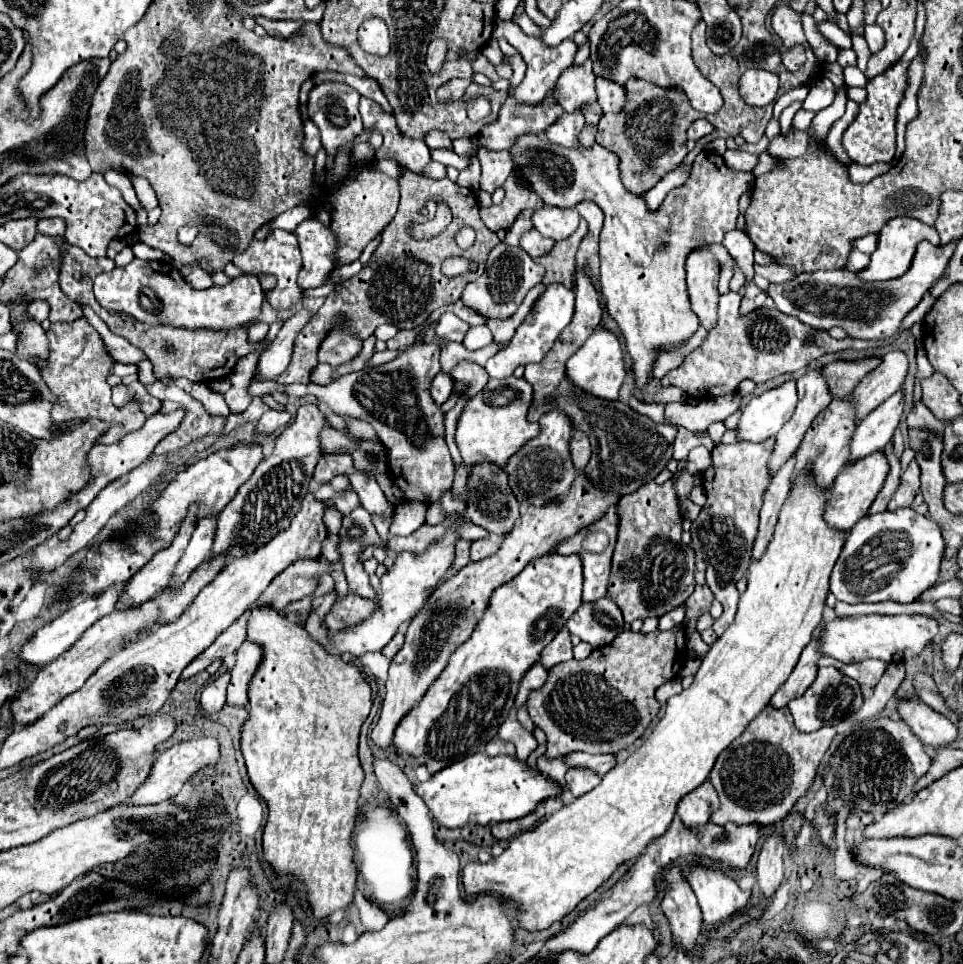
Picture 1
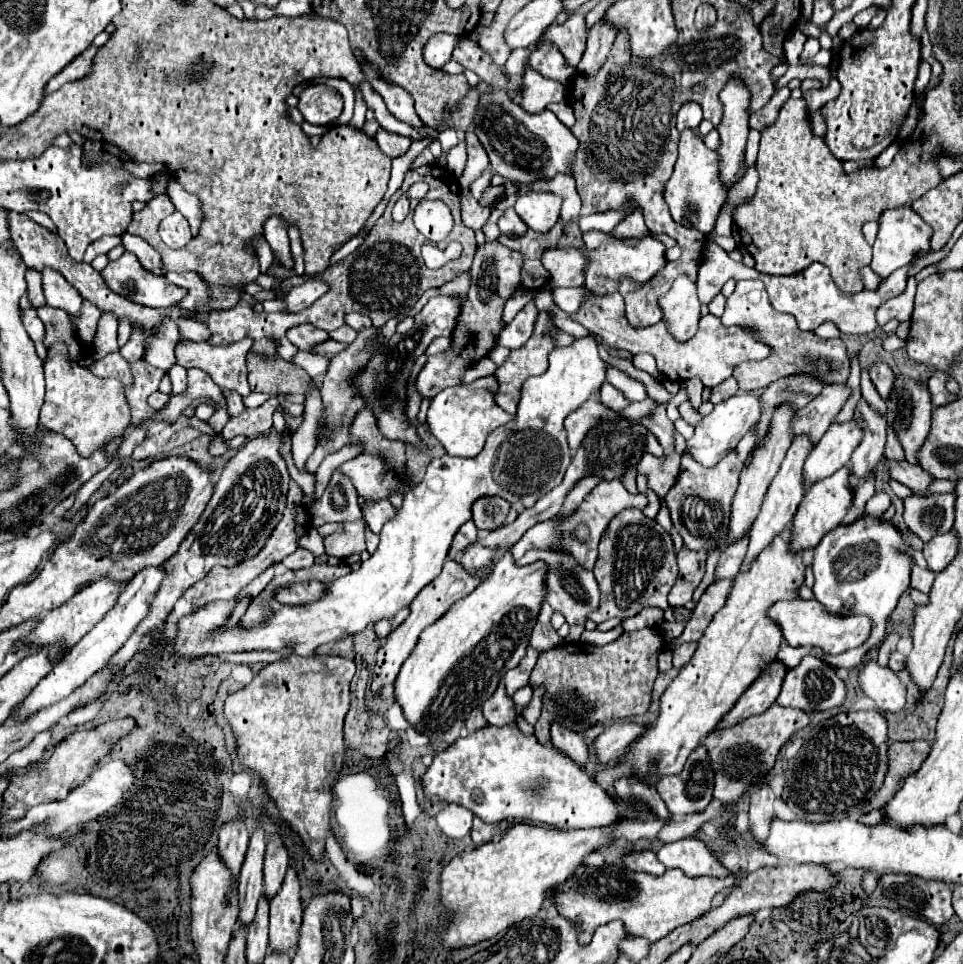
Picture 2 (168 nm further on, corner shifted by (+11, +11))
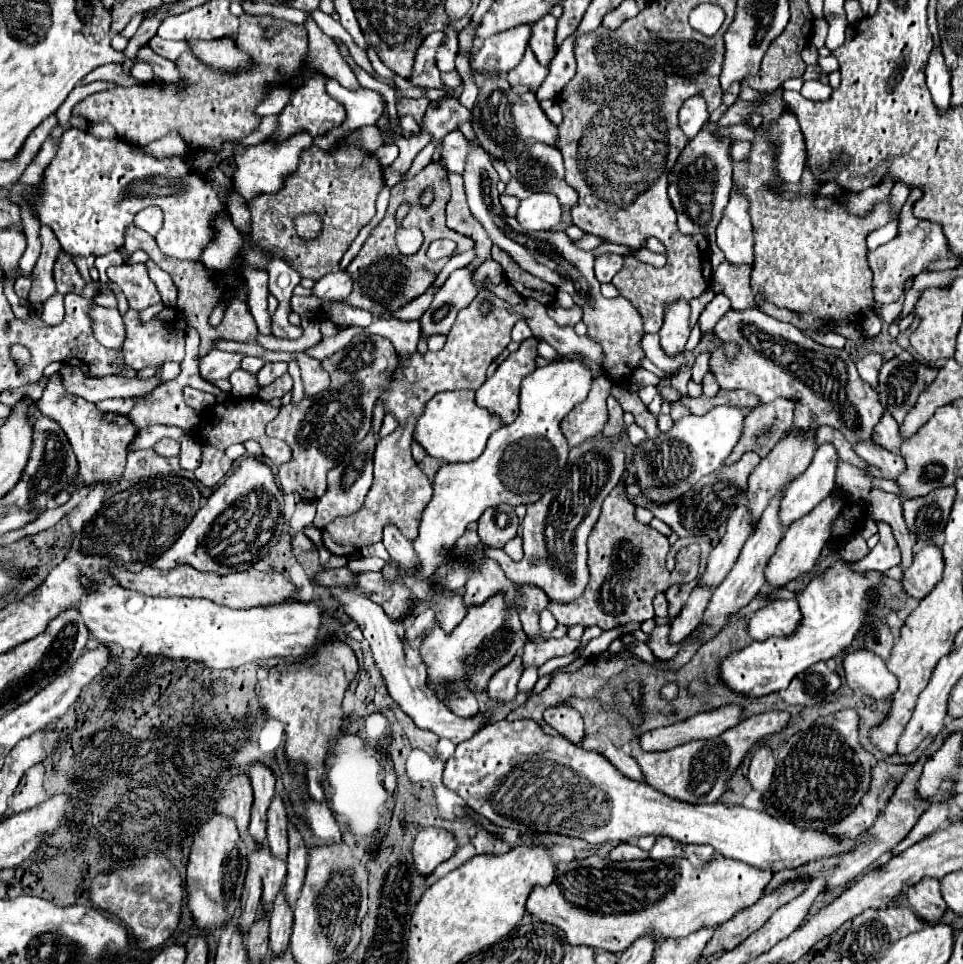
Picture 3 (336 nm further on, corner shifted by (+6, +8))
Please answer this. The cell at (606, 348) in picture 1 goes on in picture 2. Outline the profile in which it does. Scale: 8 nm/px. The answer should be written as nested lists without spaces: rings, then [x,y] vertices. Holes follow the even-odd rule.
[[[582,337],[564,349],[554,349],[548,355],[546,373],[524,381],[516,417],[488,435],[480,455],[472,459],[444,455],[430,461],[422,483],[408,491],[400,511],[396,511],[384,525],[376,553],[368,561],[362,561],[358,571],[326,583],[324,595],[306,605],[284,605],[272,599],[262,601],[270,605],[272,613],[260,627],[242,627],[240,623],[228,627],[228,619],[240,599],[248,597],[252,603],[260,597],[275,575],[273,565],[248,583],[234,599],[210,601],[182,617],[172,641],[166,641],[164,623],[158,625],[148,633],[150,647],[188,661],[238,651],[292,651],[294,655],[308,657],[322,643],[334,643],[336,639],[350,637],[384,617],[394,617],[402,607],[408,607],[414,601],[422,587],[440,575],[458,527],[472,519],[472,505],[476,499],[498,495],[508,503],[532,507],[544,493],[562,483],[566,467],[572,461],[564,433],[564,419],[600,389],[604,377],[606,363],[598,355],[594,337]]]

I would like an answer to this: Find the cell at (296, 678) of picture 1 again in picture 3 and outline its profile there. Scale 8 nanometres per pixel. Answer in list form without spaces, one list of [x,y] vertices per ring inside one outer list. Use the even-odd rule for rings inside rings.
[[[329,642],[301,664],[271,668],[269,676],[257,684],[257,696],[265,714],[269,718],[277,718],[285,726],[285,754],[289,768],[295,768],[297,764],[317,768],[319,782],[323,782],[331,738],[335,740],[343,734],[341,702],[357,670],[359,666],[353,650],[343,642]]]

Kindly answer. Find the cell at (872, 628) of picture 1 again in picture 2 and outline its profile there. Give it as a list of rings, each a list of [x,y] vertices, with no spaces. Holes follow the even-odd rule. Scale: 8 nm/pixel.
[[[794,599],[794,601],[776,601],[768,609],[768,619],[772,619],[780,631],[782,637],[788,645],[800,647],[800,645],[814,645],[824,649],[824,653],[844,653],[856,645],[862,645],[868,639],[870,633],[870,621],[866,617],[828,617],[824,609],[820,609],[820,603],[804,601],[804,599]]]

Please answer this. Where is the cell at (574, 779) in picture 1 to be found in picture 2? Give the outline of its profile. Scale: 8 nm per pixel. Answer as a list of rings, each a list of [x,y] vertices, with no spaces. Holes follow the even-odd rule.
[[[552,723],[550,733],[552,733],[552,745],[556,749],[564,751],[578,765],[586,765],[588,763],[588,747],[584,743],[582,733],[576,733],[576,731],[560,725],[560,723]]]

